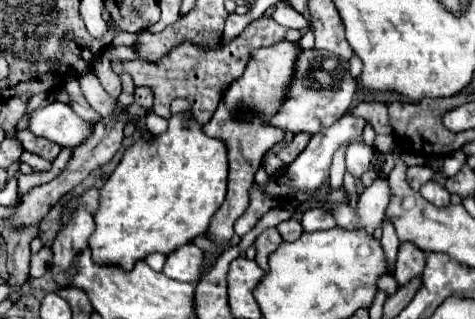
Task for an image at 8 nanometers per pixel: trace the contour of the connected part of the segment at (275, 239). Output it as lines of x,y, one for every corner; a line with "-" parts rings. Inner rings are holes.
266,228
258,238
256,238
256,250
258,250
258,256
256,256
256,262
258,266
268,272
268,256
282,244
282,236
278,234
276,228

